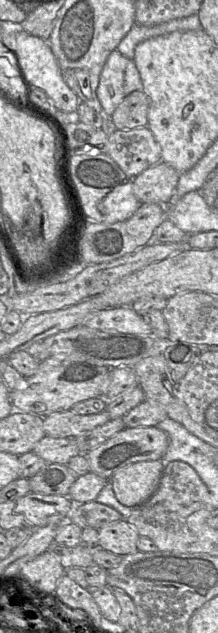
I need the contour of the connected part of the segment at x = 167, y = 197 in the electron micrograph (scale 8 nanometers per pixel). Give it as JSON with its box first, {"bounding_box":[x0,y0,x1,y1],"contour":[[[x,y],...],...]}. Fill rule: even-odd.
{"bounding_box":[133,161,180,205],"contour":[[[161,161],[133,178],[134,194],[140,203],[167,205],[171,200],[180,173]]]}

